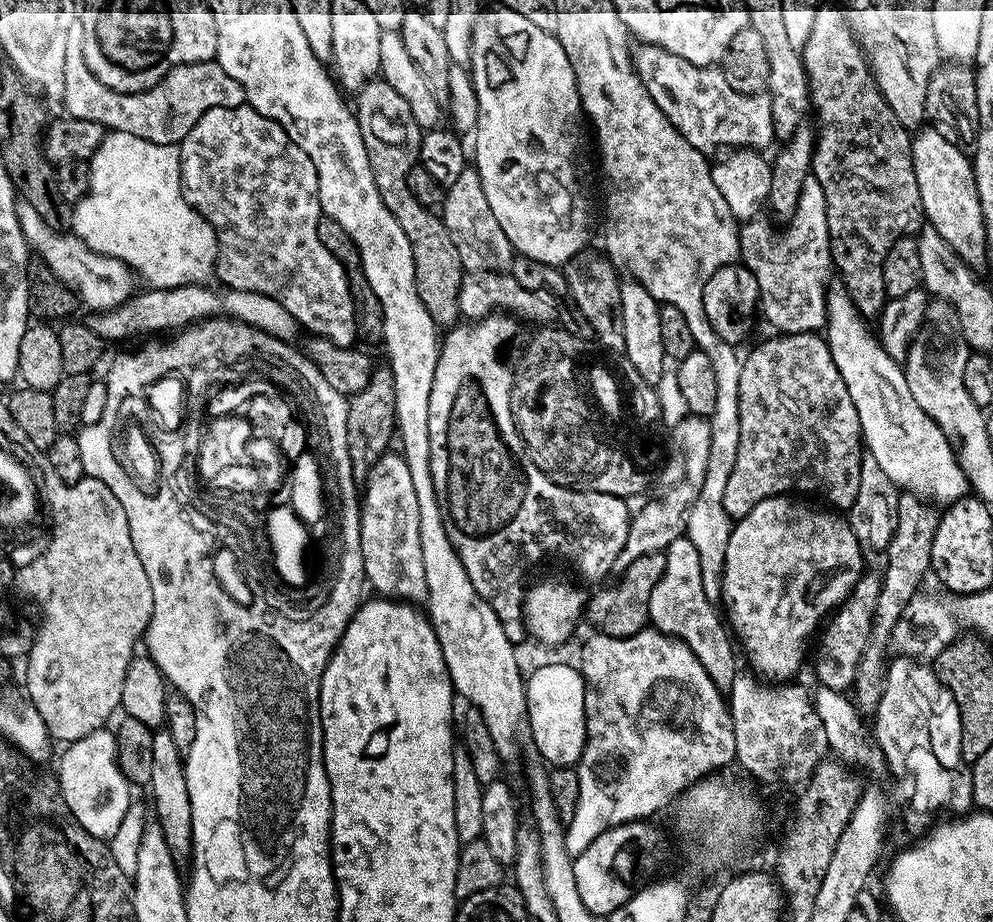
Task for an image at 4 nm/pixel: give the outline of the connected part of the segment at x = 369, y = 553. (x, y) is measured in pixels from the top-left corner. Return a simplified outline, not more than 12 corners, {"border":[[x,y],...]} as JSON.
{"border":[[403,455],[362,484],[360,549],[377,597],[428,598]]}

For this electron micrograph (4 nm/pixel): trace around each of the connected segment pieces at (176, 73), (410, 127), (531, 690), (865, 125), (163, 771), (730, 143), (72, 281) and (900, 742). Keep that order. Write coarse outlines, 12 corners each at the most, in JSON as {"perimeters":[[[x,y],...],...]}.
{"perimeters":[[[66,38],[62,105],[74,118],[179,145],[244,91],[211,60],[174,66],[145,92],[90,74]],[[383,78],[354,111],[382,206],[410,242],[418,298],[461,319],[466,271],[443,219],[410,194],[422,130]],[[573,665],[527,673],[539,759],[575,765],[588,739],[586,685]],[[843,7],[802,49],[839,283],[890,299],[890,246],[926,224],[912,136]],[[167,730],[150,742],[152,804],[178,862],[192,855],[185,753]],[[657,44],[631,54],[690,146],[773,143],[770,98]],[[17,203],[29,249],[81,305],[108,312],[134,295],[118,258],[55,232]],[[893,657],[874,713],[887,767],[959,721],[958,702],[929,665]]]}

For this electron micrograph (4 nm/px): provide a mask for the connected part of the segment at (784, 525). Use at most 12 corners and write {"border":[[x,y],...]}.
{"border":[[787,495],[733,523],[720,587],[757,677],[788,679],[857,591],[847,519]]}

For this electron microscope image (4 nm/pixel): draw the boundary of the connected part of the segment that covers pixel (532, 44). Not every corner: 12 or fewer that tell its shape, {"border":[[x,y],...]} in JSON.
{"border":[[477,11],[474,167],[519,255],[592,220],[586,117],[555,34]]}

